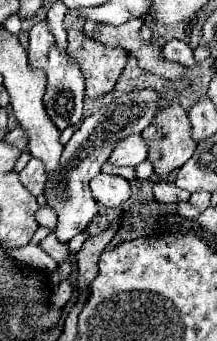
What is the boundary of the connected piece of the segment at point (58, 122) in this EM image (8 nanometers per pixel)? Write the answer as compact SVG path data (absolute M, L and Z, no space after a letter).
M47 20L37 22L33 26L33 30L29 32L29 66L43 70L47 76L47 90L45 90L43 102L45 102L47 114L55 122L55 126L59 130L65 130L67 126L77 124L81 120L81 110L83 110L83 94L85 94L83 76L81 76L81 70L77 68L77 64L73 64L69 60L69 54L63 54L53 44L53 34L49 32Z

